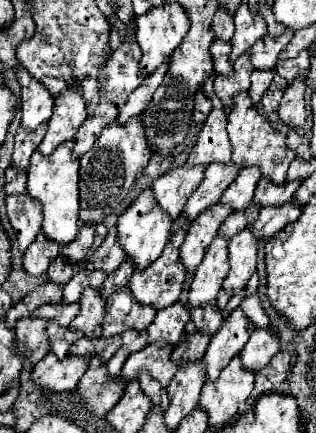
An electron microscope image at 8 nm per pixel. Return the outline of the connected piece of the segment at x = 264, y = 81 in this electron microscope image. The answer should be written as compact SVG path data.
M255 69L253 75L251 75L251 89L249 89L249 97L259 103L263 93L269 89L273 81L273 71L261 71L261 69Z

